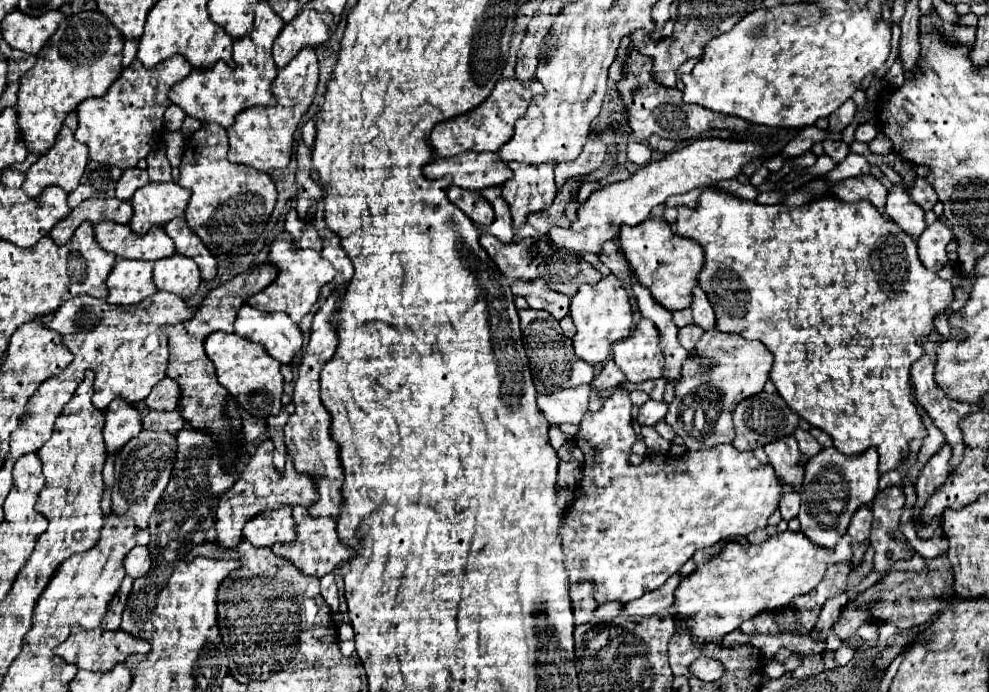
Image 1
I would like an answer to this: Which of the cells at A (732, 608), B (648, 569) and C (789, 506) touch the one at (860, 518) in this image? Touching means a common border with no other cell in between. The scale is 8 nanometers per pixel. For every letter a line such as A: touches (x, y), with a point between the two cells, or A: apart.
A: touches (852, 547)
B: apart
C: apart

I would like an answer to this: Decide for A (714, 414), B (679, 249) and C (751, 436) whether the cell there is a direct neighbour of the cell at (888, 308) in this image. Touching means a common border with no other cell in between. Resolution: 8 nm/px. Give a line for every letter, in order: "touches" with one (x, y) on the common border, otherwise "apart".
A: touches (752, 339)
B: touches (703, 251)
C: touches (787, 404)

